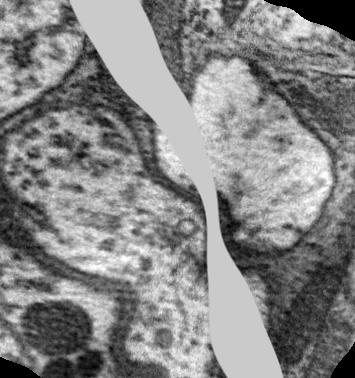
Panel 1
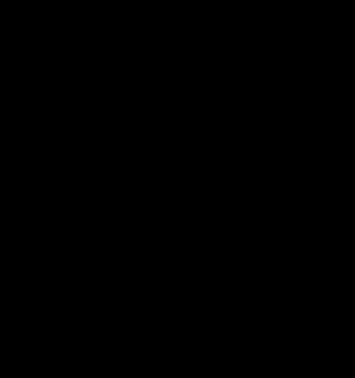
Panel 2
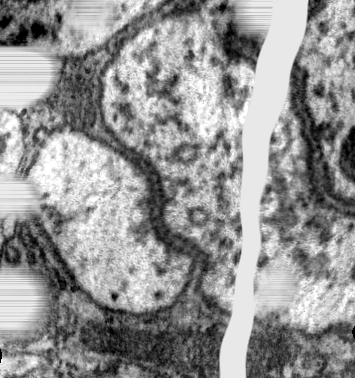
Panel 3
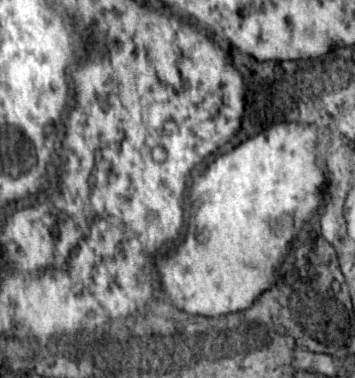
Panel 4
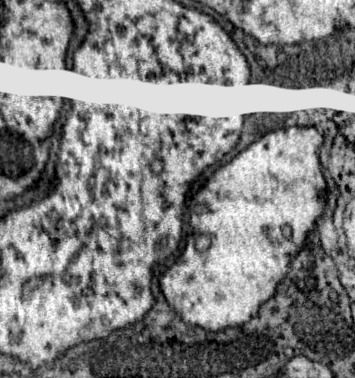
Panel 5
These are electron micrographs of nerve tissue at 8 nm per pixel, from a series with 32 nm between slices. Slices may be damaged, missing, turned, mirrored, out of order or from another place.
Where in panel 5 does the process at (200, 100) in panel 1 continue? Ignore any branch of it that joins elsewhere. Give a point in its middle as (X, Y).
(260, 206)

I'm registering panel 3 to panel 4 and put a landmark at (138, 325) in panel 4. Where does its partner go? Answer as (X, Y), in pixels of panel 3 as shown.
(204, 323)

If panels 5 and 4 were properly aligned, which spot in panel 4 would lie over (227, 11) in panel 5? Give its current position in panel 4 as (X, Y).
(224, 27)

